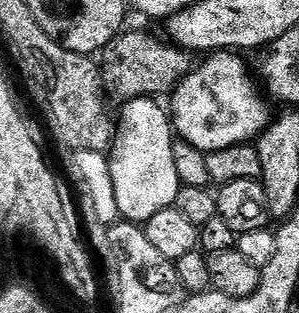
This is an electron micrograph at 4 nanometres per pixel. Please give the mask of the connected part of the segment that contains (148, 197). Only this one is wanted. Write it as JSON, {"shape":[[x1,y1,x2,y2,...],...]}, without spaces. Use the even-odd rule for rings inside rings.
{"shape":[[145,96,126,101,122,105,123,113,117,116,115,143,109,159,119,214,127,222,146,222,159,211,172,207,181,187,174,162,177,137,168,109,164,105,162,108,157,101]]}

